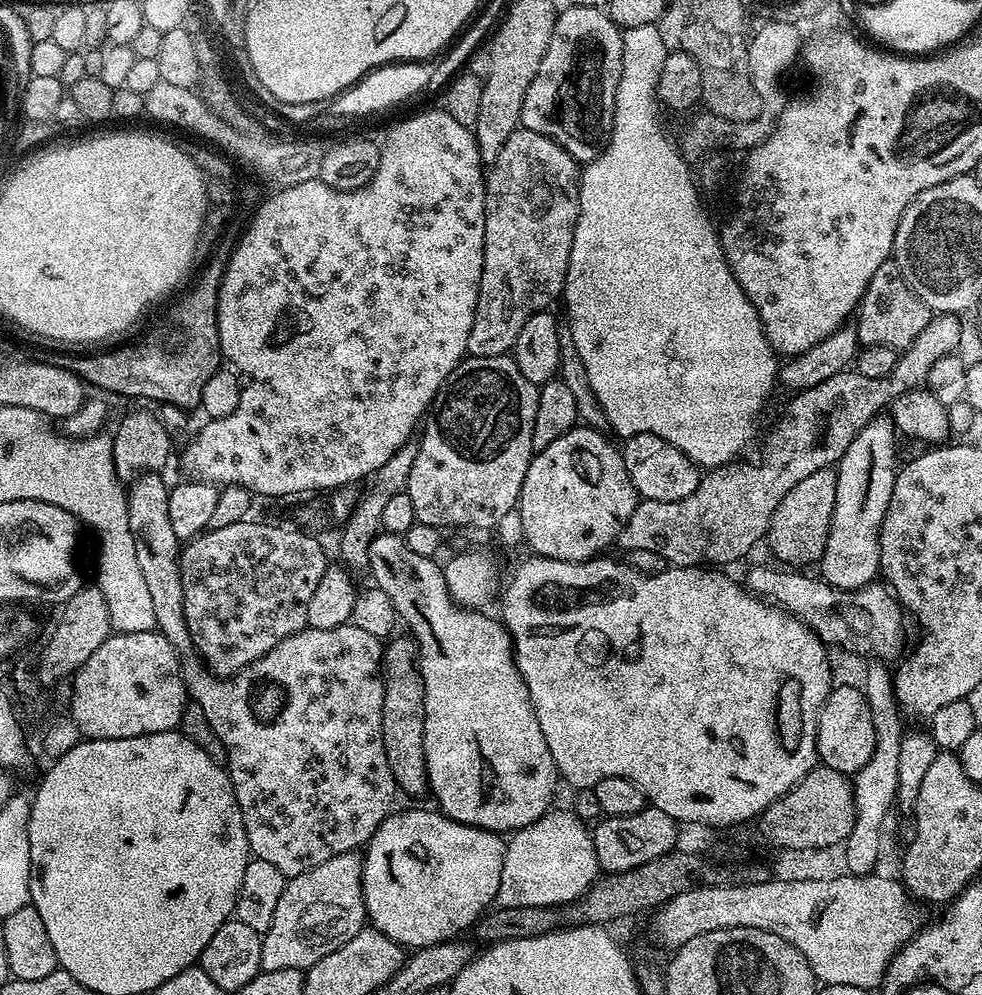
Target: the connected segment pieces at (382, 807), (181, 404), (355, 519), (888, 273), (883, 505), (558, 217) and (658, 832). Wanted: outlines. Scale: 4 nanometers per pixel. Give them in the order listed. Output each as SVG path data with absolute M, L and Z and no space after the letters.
M141 474L131 481L128 493L128 517L130 518L130 534L134 538L134 558L138 558L138 567L142 570L142 582L146 582L146 591L150 594L150 602L154 605L155 631L161 632L176 651L180 662L180 677L184 679L184 687L188 689L189 697L202 706L202 714L206 714L206 722L214 726L214 734L222 742L228 755L228 776L234 786L234 794L238 806L242 810L244 829L248 839L248 851L253 857L262 862L270 862L270 866L282 870L285 878L291 878L309 872L314 866L326 862L343 852L360 850L372 839L378 826L393 811L392 799L398 796L398 789L394 782L394 774L390 774L390 762L386 762L386 746L382 742L382 698L384 697L384 678L382 675L382 640L374 634L366 634L366 630L358 630L351 622L331 628L318 630L317 628L303 628L301 632L290 634L282 638L282 642L275 644L262 658L253 664L248 664L241 672L234 676L214 676L208 671L203 660L194 654L190 630L186 626L186 610L182 602L182 578L180 577L181 541L177 540L174 530L170 527L168 514L169 485L164 485L163 475Z
M221 235L219 237L218 243L215 245L217 248L213 250L212 257L208 260L208 265L201 270L200 277L196 280L196 285L194 285L193 288L190 289L189 292L186 293L185 296L182 297L181 300L178 301L177 304L174 305L173 308L170 309L169 312L166 313L165 316L162 317L161 320L158 321L157 324L154 325L153 328L141 338L140 341L137 342L137 344L124 344L121 348L114 349L113 352L92 352L89 356L68 356L65 360L63 360L60 356L52 356L50 360L51 364L58 366L59 368L68 368L76 377L79 378L79 380L83 380L89 389L101 388L104 392L113 392L116 396L133 396L136 400L156 400L155 403L157 405L173 404L174 406L178 406L179 408L183 408L185 410L199 409L200 399L202 398L202 386L206 386L206 382L210 382L212 375L215 372L219 372L222 367L218 332L218 298L220 297L220 287L222 286L224 271L228 265L228 258L232 255L234 247L233 237L230 238L228 236L223 236L224 235Z
M415 439L407 440L397 452L389 458L378 470L372 473L368 489L359 493L358 499L353 507L351 516L343 521L344 529L340 532L340 556L343 567L353 573L367 573L368 567L368 548L374 542L376 536L381 535L380 519L382 510L385 509L386 502L399 492L405 491L410 478L410 470L414 466L414 458L418 458L418 443Z
M889 258L878 266L874 278L870 278L870 286L866 286L866 294L860 299L860 306L854 316L859 343L864 346L888 346L897 350L908 348L926 330L934 313L931 308L910 290L906 278L902 278L902 270L898 270L895 259Z
M881 414L871 420L846 446L846 454L842 454L840 463L835 469L836 497L834 498L834 514L828 527L826 550L818 562L819 575L832 588L841 592L852 592L855 588L864 588L877 579L880 570L880 531L886 518L886 510L890 506L890 494L894 494L894 482L898 471L898 429L887 415Z
M518 127L514 134L510 134L510 138L506 138L506 146L502 146L502 154L498 154L490 166L484 185L484 265L474 326L470 330L468 356L509 355L516 345L518 334L522 334L522 326L526 326L530 317L536 312L551 309L551 304L561 299L574 242L574 226L580 213L580 173L578 161L566 154L558 141L548 136Z
M645 806L638 814L609 816L601 819L592 832L596 860L605 873L634 870L646 862L654 862L654 858L662 858L662 854L673 851L677 847L679 830L681 831L678 822L670 818L670 814L651 806Z

